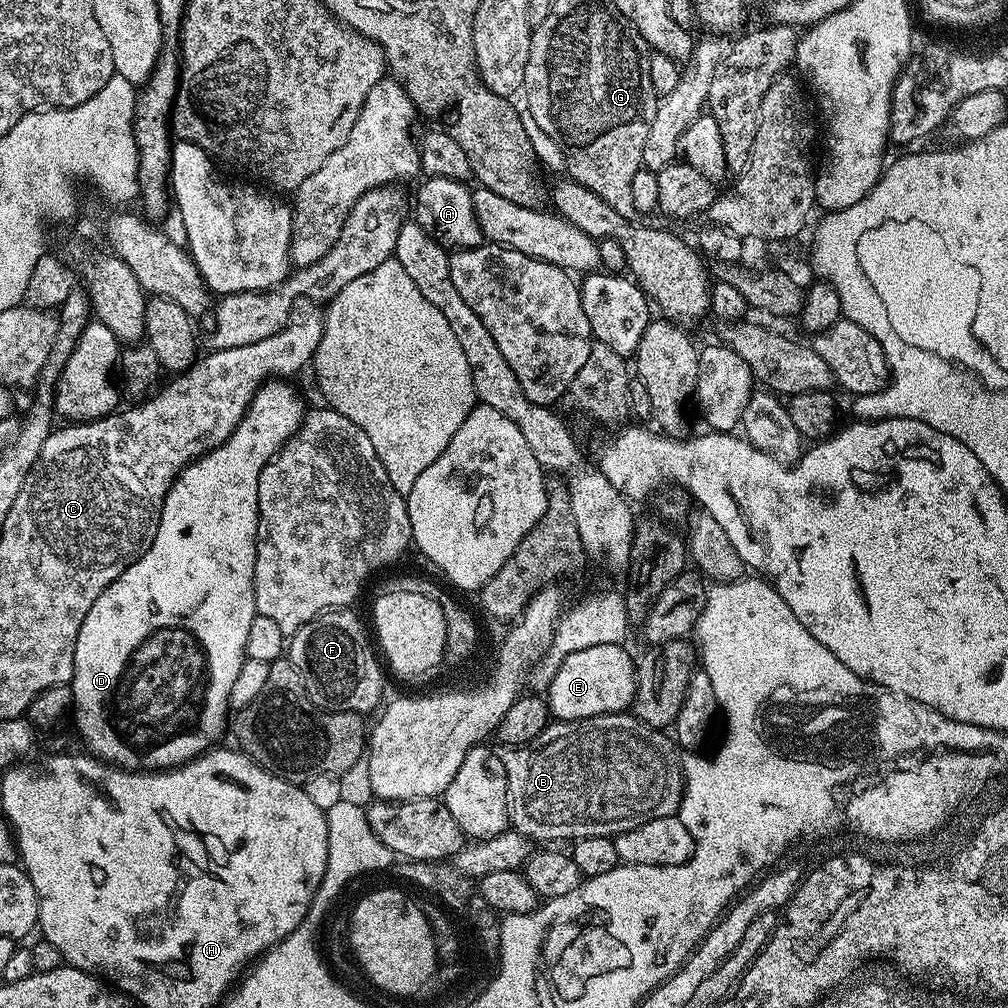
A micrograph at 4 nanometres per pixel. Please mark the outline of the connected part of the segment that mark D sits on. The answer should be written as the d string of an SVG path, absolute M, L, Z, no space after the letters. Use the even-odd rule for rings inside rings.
M273 378L259 388L234 434L222 442L205 456L199 456L193 464L188 464L180 471L176 481L166 494L166 502L162 506L160 529L146 554L129 566L102 594L98 594L98 602L90 606L90 614L86 614L86 622L82 622L82 630L78 630L78 642L74 646L74 674L72 675L72 708L76 712L76 728L84 739L89 753L98 760L106 760L110 764L129 770L167 770L187 764L195 756L200 756L209 748L215 748L224 736L224 727L230 724L231 691L238 672L245 662L246 633L250 630L250 622L256 617L256 599L254 598L254 562L256 561L256 531L260 525L258 510L258 478L273 456L292 439L300 429L304 420L306 405L300 401L300 392L284 378Z

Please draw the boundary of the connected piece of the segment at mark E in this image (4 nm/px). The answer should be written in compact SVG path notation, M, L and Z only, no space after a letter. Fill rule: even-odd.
M605 642L577 647L551 673L547 681L548 711L557 721L581 720L603 712L622 712L632 707L636 693L634 656L620 644Z

